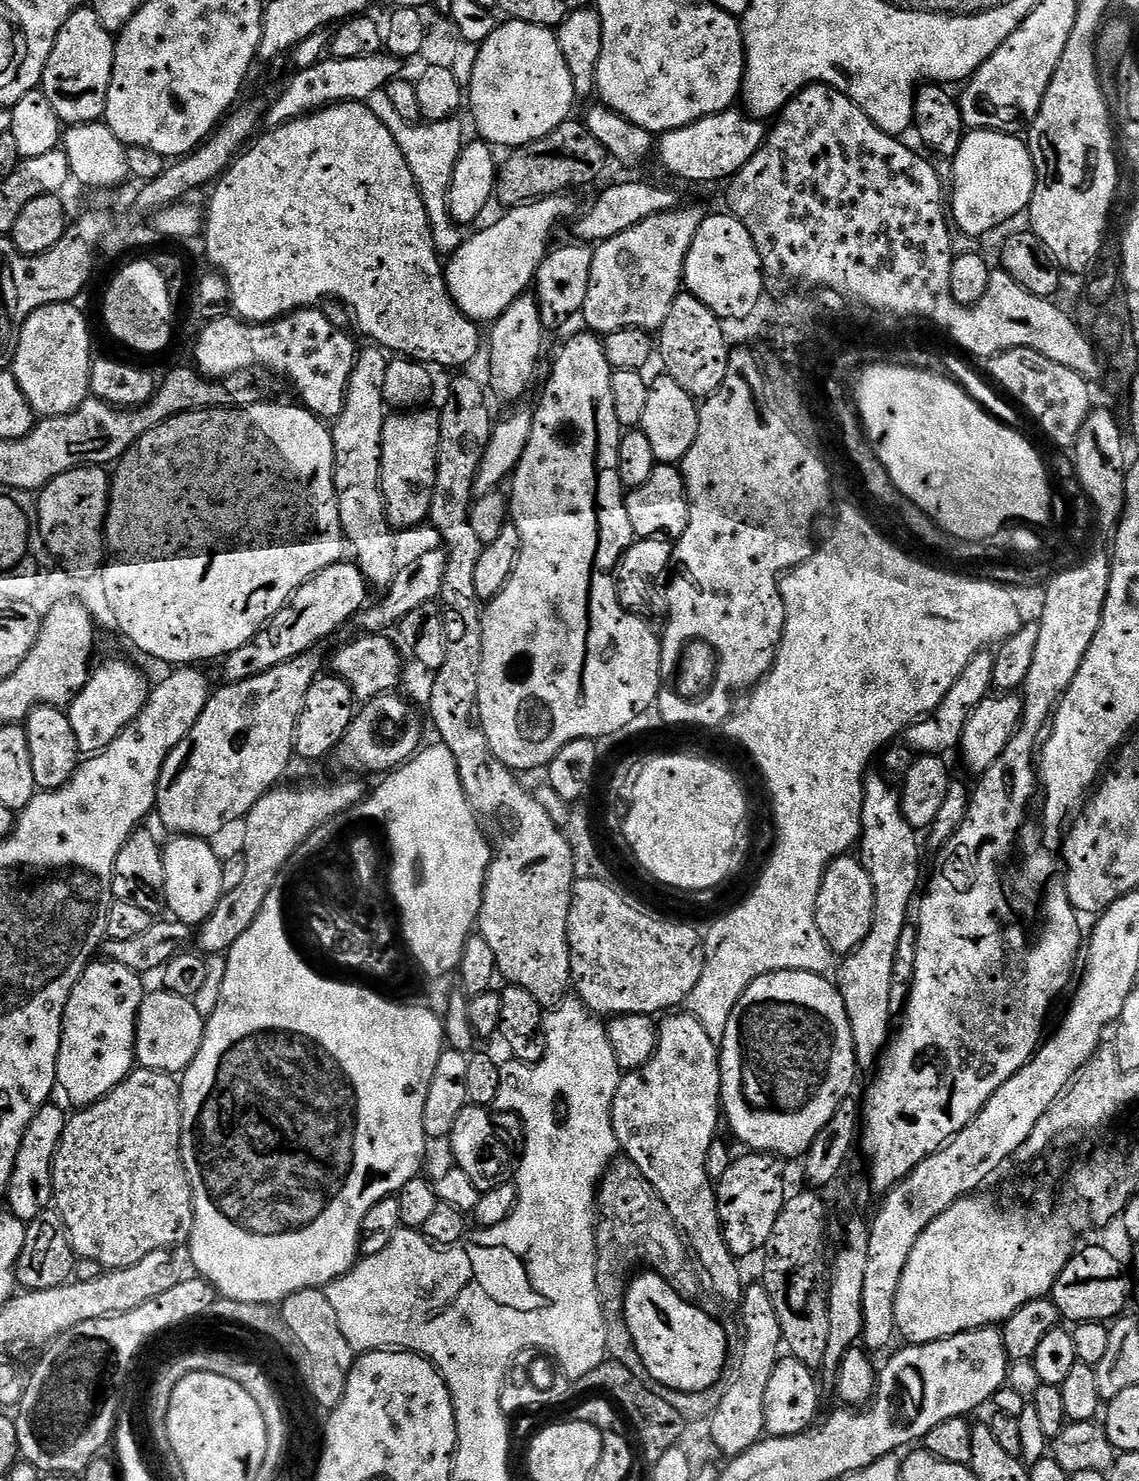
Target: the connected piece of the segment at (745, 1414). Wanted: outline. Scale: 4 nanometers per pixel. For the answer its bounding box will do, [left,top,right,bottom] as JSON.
[710,1283,784,1458]

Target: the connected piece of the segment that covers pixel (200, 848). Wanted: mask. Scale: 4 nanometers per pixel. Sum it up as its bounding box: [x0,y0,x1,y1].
[163,836,225,926]

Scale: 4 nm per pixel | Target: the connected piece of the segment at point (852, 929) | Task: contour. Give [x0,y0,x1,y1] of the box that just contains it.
[816,854,876,954]

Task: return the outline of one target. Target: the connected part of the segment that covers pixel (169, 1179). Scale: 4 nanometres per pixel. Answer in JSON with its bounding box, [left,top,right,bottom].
[52,1067,196,1270]

